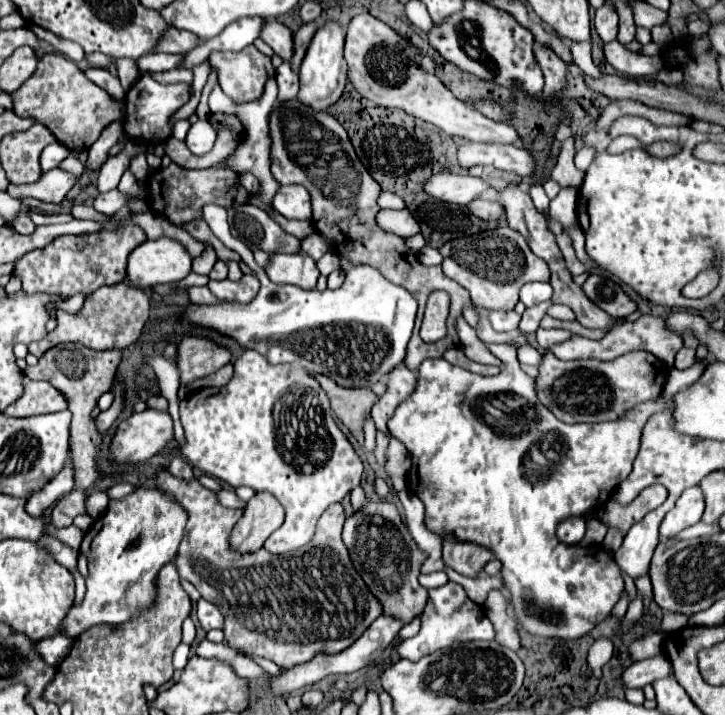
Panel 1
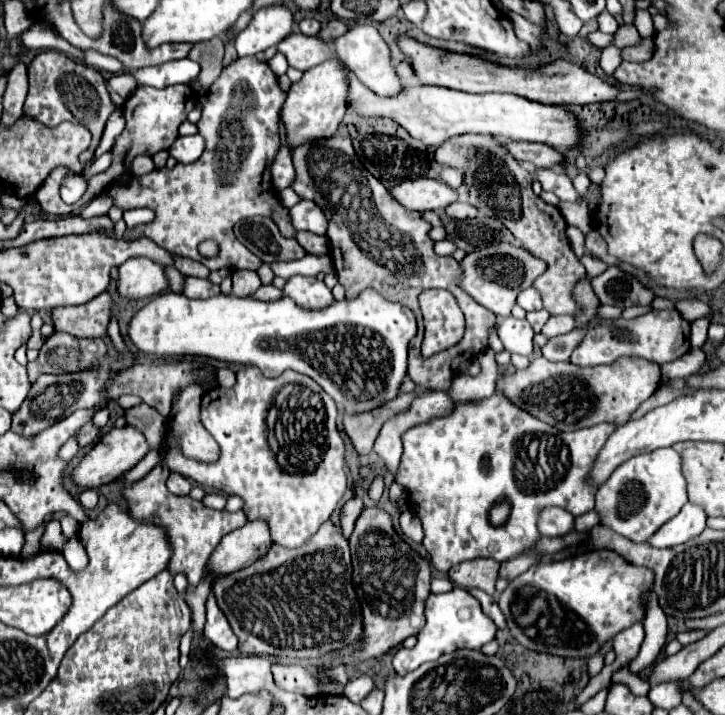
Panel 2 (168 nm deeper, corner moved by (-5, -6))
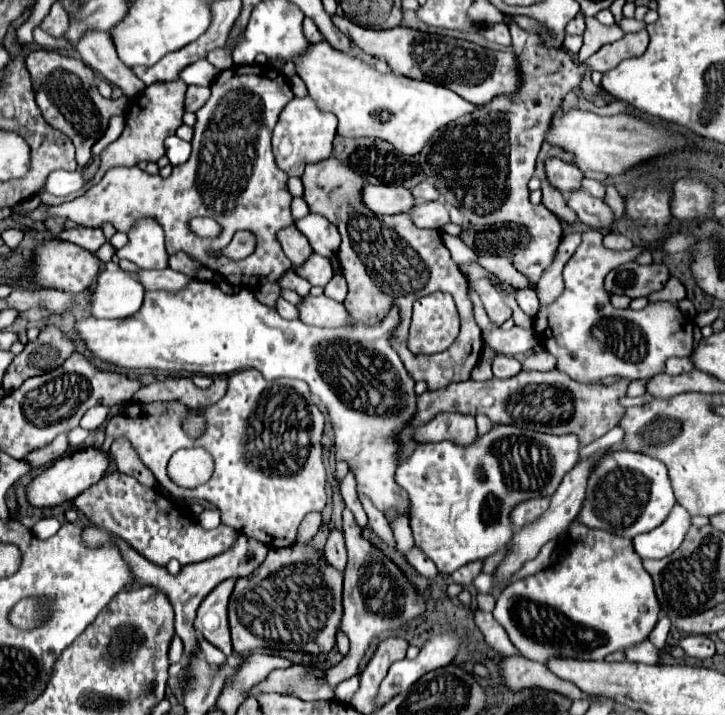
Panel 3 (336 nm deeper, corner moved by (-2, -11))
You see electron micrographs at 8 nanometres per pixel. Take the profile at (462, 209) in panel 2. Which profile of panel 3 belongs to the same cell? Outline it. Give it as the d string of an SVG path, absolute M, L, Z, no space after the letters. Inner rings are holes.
M441 201L417 203L417 207L413 207L409 217L417 227L429 227L429 229L441 229L445 223L449 223L449 211Z

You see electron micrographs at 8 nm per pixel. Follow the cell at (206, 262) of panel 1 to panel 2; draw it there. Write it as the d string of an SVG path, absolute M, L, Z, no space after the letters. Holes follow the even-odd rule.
M244 56L232 62L220 78L210 86L208 90L210 102L202 110L202 120L198 122L198 132L206 138L206 150L200 160L192 164L176 164L174 168L160 168L146 176L132 176L126 182L120 182L112 186L108 192L114 198L116 206L122 206L124 210L146 206L156 212L154 222L140 226L138 230L128 230L128 238L150 238L158 246L176 252L180 256L192 258L202 262L204 266L224 266L224 268L240 268L240 270L256 270L262 262L258 256L254 256L248 248L242 248L242 244L236 240L232 228L240 218L248 216L270 216L284 236L294 236L288 210L278 202L276 194L270 194L272 190L272 176L270 176L270 164L274 154L278 152L280 138L278 138L278 114L286 100L286 94L278 88L278 78L274 72L270 72L266 62L260 62L256 56ZM234 124L240 124L238 130L232 130ZM204 240L214 240L218 244L218 256L216 258L204 258L198 252L198 244Z

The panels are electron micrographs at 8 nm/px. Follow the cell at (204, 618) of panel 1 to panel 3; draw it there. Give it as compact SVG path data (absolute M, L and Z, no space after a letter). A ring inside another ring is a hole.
M227 579L219 583L203 601L195 617L195 629L215 647L219 647L225 655L231 655L231 637L229 637L229 623L227 623L227 603L229 595L235 587L237 579Z

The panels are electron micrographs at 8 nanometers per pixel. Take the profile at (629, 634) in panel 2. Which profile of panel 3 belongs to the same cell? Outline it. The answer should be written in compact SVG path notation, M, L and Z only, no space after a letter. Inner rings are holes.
M643 641L637 647L627 649L625 653L627 653L627 661L633 661L633 663L649 663L649 665L661 663L661 651L651 641Z

